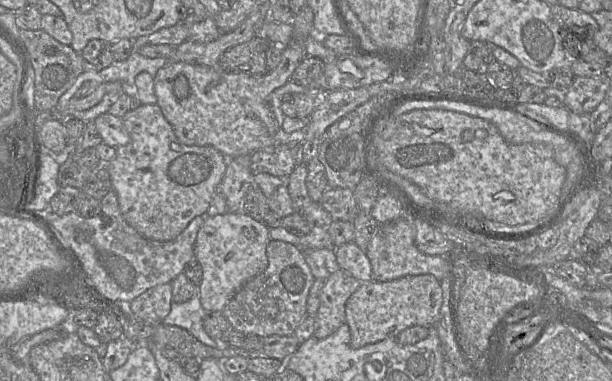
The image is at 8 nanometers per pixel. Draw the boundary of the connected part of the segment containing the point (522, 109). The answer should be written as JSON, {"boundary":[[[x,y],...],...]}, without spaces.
{"boundary":[[[518,103],[513,109],[543,126],[551,127],[561,133],[570,133],[570,112],[564,106],[551,107],[545,104]]]}

